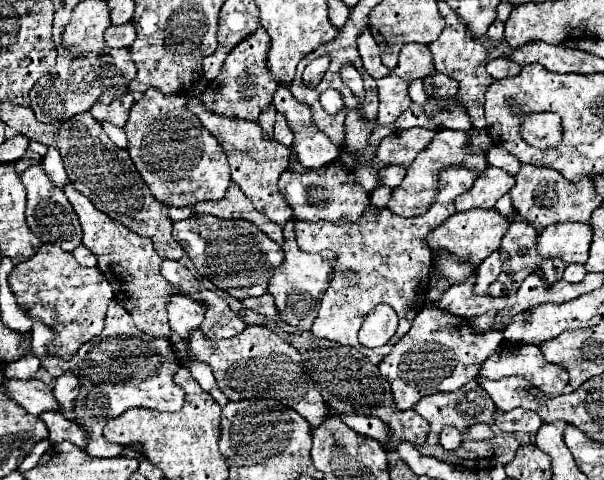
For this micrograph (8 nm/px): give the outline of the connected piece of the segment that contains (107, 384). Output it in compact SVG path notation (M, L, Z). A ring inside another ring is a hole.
M117 299L109 303L109 311L105 317L105 329L101 331L101 335L87 341L71 361L61 361L59 357L47 355L45 343L55 337L47 325L35 321L31 335L33 335L33 341L31 341L33 351L35 355L41 355L41 363L49 373L71 371L79 379L83 379L83 385L81 385L81 391L75 403L75 415L79 423L83 423L91 431L91 441L89 441L91 457L117 457L121 453L123 449L121 445L113 445L105 441L103 427L107 425L109 419L123 415L123 411L133 409L133 407L155 409L155 411L179 411L179 407L183 407L185 393L179 385L173 383L173 375L175 371L179 371L181 363L171 343L167 339L155 339L139 331L131 315L123 309L123 305L119 305ZM103 379L123 379L123 381L113 383L113 381L103 381Z

